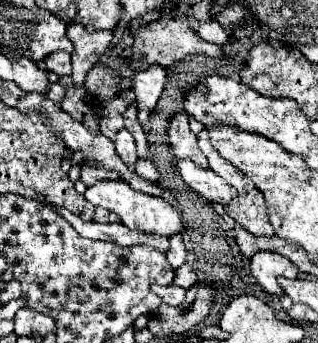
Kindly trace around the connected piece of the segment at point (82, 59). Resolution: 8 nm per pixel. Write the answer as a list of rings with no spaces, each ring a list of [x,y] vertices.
[[[69,24],[67,26],[67,36],[75,46],[75,50],[71,54],[73,86],[83,88],[85,74],[105,54],[105,50],[107,50],[107,46],[109,46],[109,42],[113,38],[113,32],[111,30],[87,32],[81,24]]]

